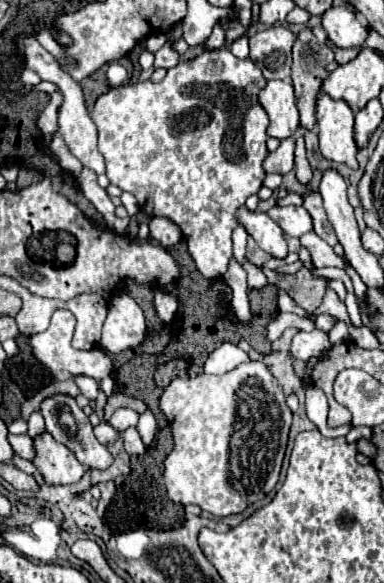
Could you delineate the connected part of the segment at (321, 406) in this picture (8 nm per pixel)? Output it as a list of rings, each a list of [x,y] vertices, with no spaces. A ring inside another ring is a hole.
[[[309,387],[307,389],[307,417],[317,425],[317,429],[327,435],[327,437],[339,437],[339,435],[347,435],[352,428],[351,424],[337,427],[337,429],[329,429],[327,427],[327,399],[325,393],[317,387]]]

